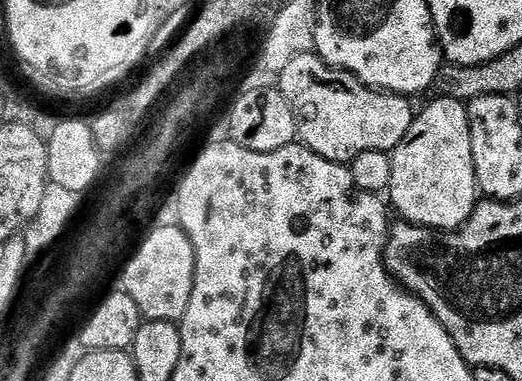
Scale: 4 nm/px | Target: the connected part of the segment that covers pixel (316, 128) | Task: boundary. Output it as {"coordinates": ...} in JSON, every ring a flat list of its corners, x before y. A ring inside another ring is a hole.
{"coordinates":[[315,53,297,55,277,74,277,88,295,116,297,137,321,159,347,165,364,151,390,153,405,139,416,110,401,93,384,93,358,81,344,69,334,69]]}

